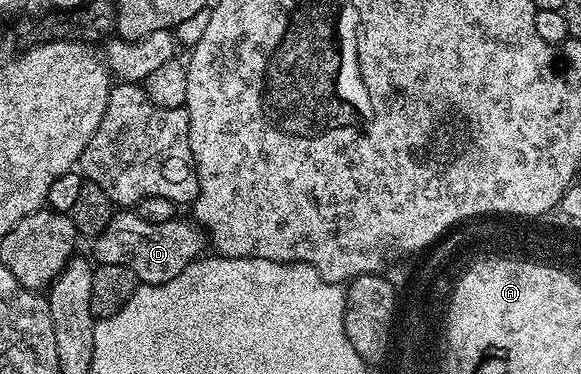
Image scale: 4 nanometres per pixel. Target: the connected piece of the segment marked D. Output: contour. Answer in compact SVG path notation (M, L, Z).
M116 212L104 231L94 238L95 261L102 266L118 264L130 268L141 283L157 286L166 280L174 280L178 272L185 270L191 262L201 257L206 238L201 227L191 221L173 220L162 224L150 224L134 212Z

